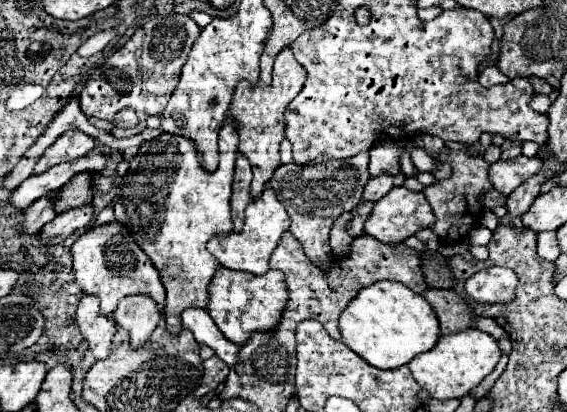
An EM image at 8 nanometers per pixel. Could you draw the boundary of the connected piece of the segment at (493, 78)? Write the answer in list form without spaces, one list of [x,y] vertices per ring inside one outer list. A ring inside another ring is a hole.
[[[489,66],[485,72],[481,72],[481,76],[479,76],[479,84],[483,84],[483,86],[493,86],[493,84],[503,84],[503,82],[507,82],[509,78],[507,76],[503,76],[495,66]]]

